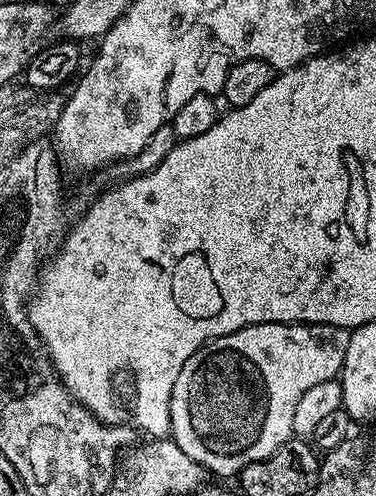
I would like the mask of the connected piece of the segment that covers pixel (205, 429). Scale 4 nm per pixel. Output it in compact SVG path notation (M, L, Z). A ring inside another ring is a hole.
M272 322L212 338L179 368L179 380L171 388L171 441L210 475L218 474L221 478L240 475L247 464L267 460L267 456L294 437L293 421L303 392L315 388L315 384L332 382L340 375L349 335L350 331L342 326Z

